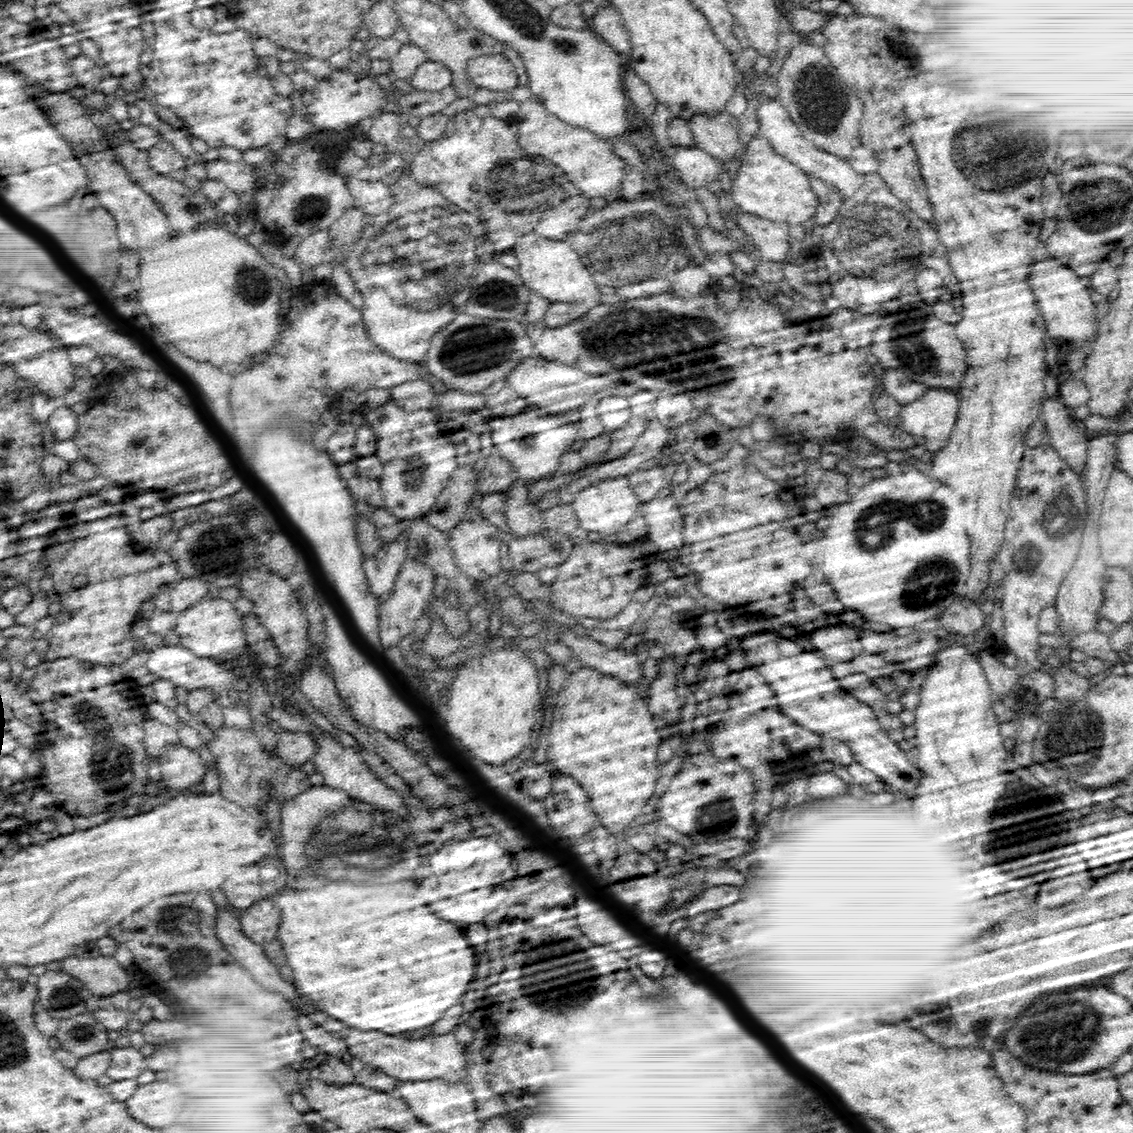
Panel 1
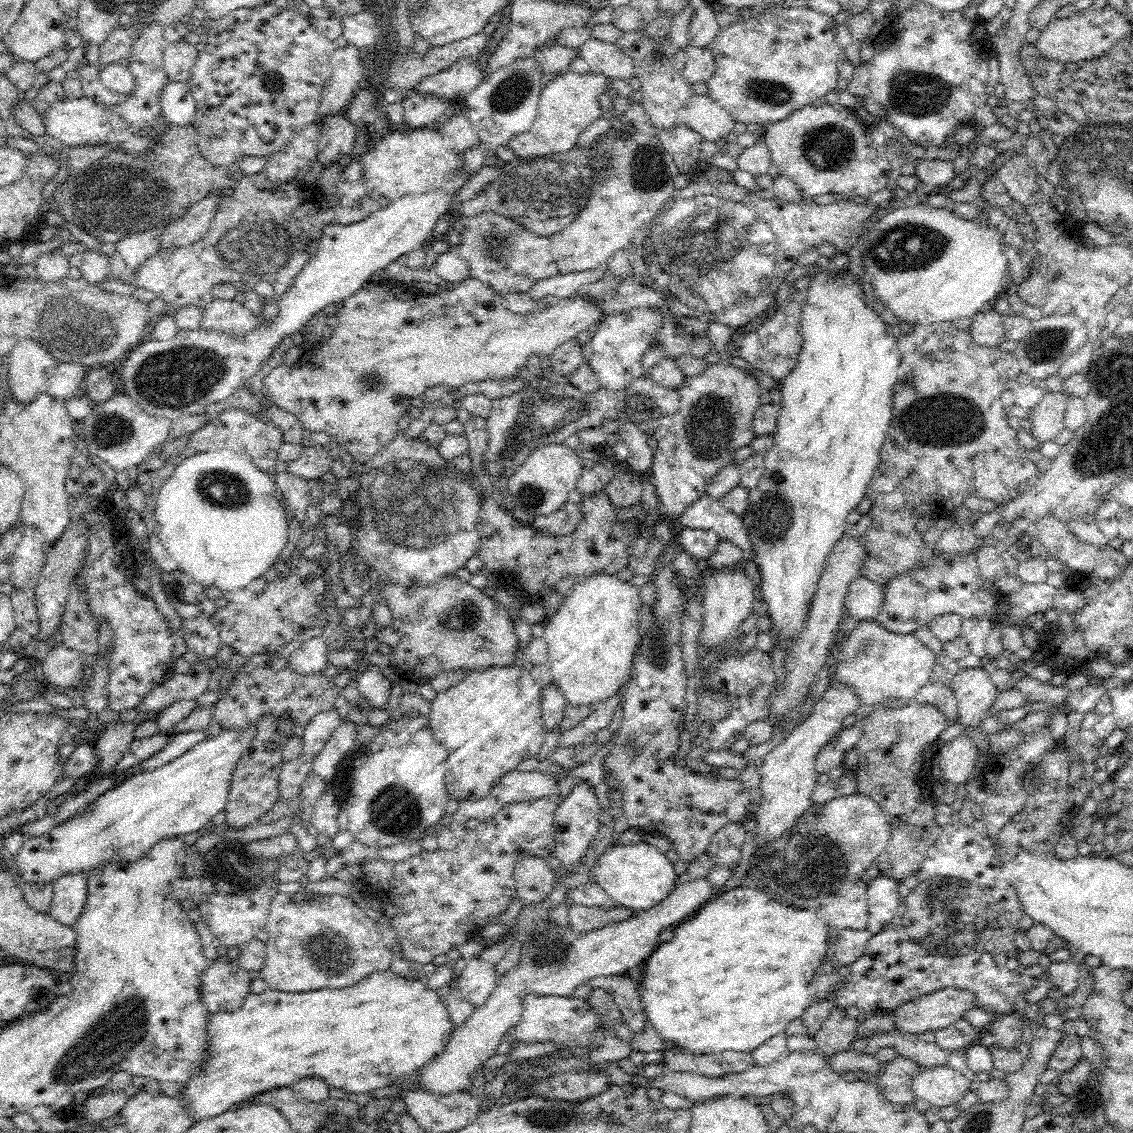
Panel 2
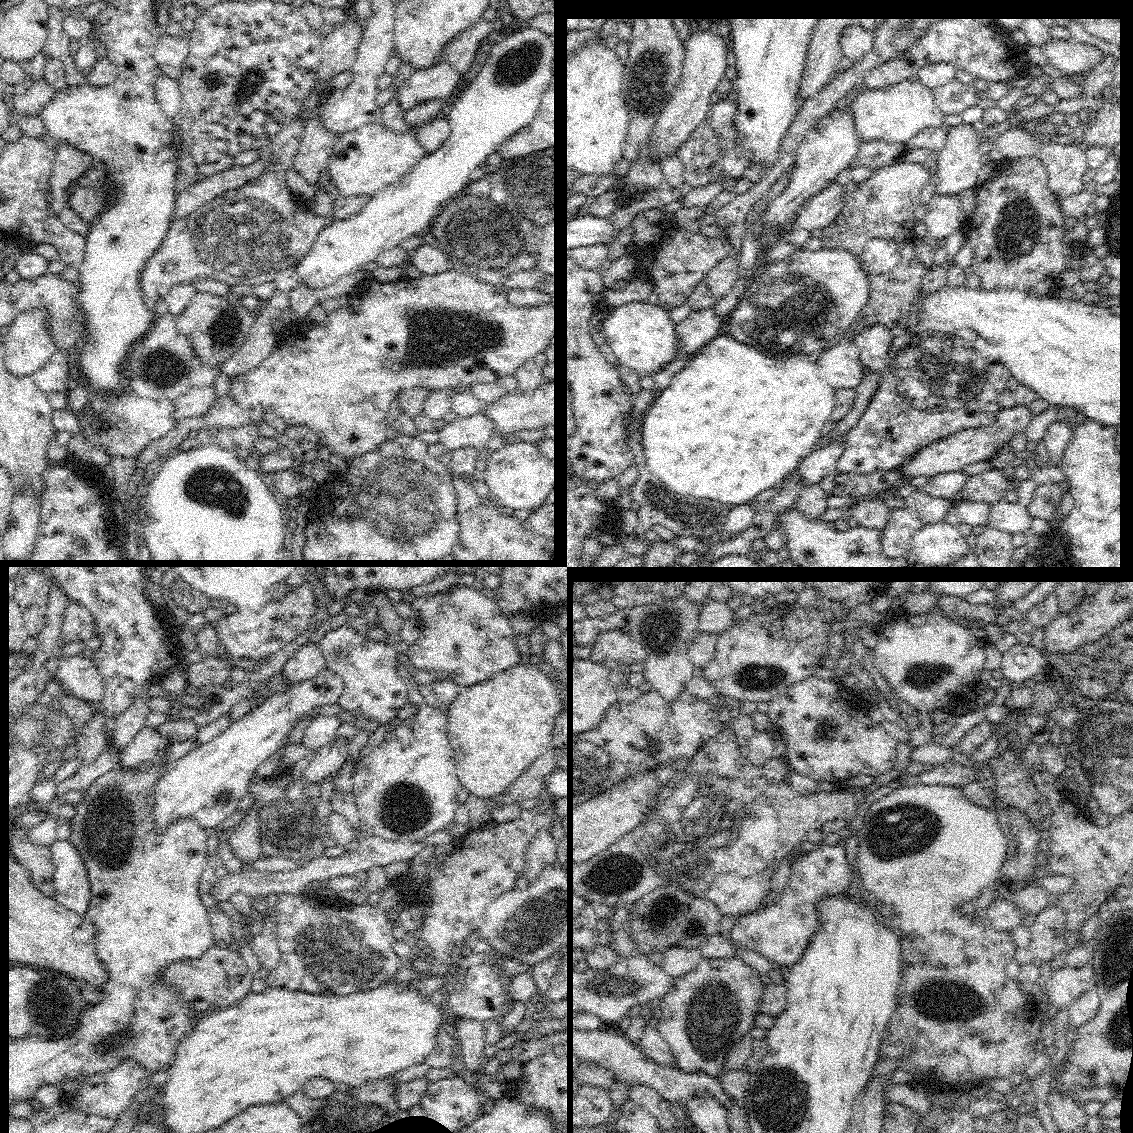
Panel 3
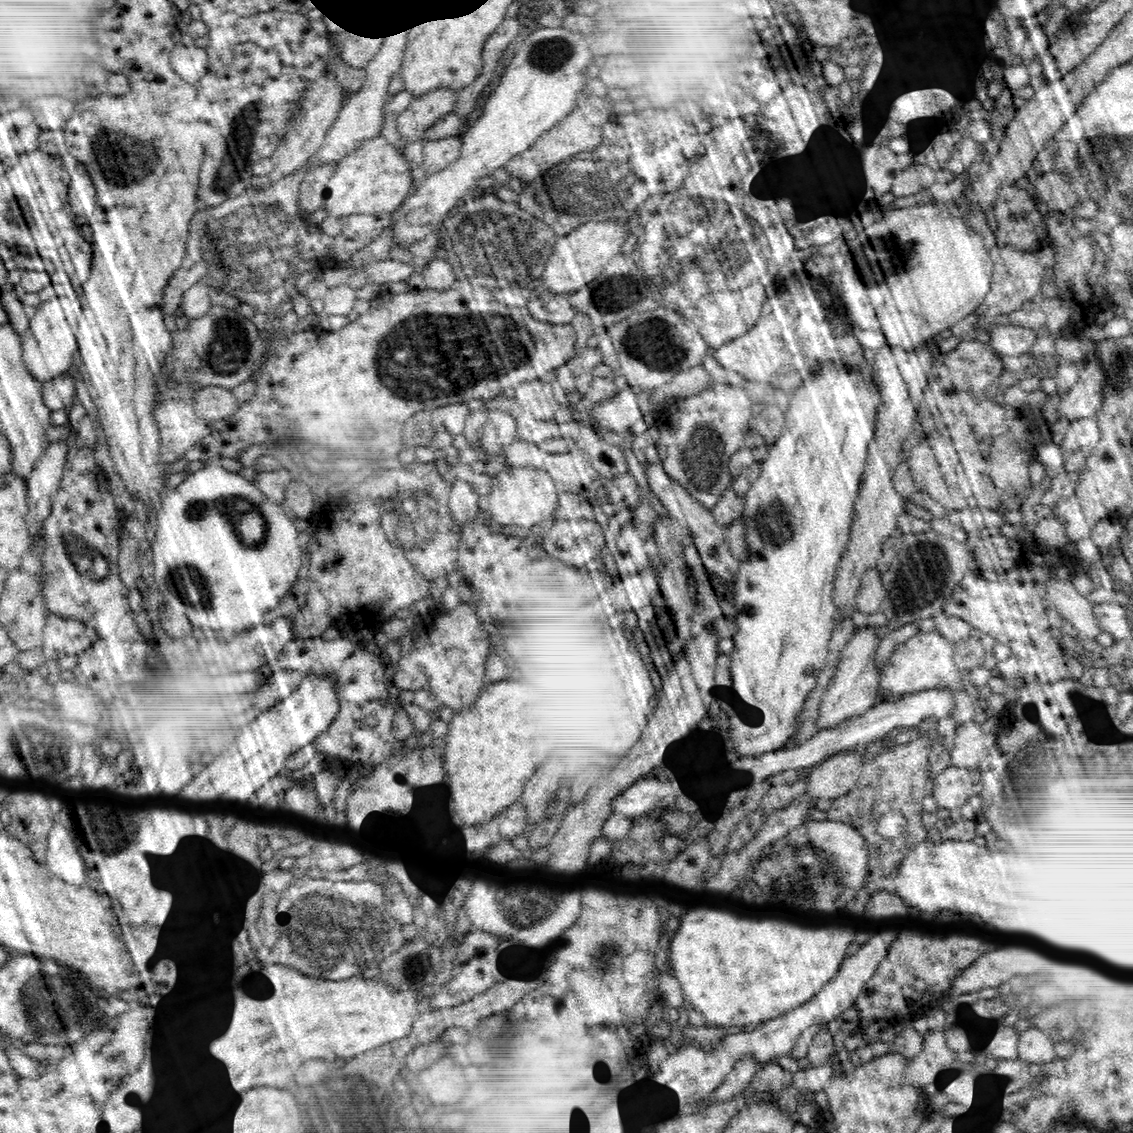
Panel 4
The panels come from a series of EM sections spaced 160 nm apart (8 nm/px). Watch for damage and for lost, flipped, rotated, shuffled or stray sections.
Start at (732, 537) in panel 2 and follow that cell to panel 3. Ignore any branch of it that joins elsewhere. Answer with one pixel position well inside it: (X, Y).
(613, 1051)

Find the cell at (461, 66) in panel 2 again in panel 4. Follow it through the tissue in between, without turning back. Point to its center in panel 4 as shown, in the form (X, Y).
(426, 109)

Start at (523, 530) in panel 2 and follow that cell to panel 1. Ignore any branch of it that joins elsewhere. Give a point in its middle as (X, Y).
(597, 580)

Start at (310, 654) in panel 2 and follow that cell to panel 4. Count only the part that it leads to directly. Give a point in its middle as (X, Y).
(283, 684)

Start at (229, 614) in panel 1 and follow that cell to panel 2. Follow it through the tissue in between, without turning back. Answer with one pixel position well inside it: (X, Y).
(879, 666)

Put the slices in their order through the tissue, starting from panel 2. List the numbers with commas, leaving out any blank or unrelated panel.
2, 3, 4, 1

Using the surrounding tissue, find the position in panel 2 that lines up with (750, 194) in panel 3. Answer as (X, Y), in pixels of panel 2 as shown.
(764, 742)

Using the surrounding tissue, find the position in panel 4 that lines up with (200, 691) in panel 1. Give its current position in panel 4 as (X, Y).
(937, 714)

